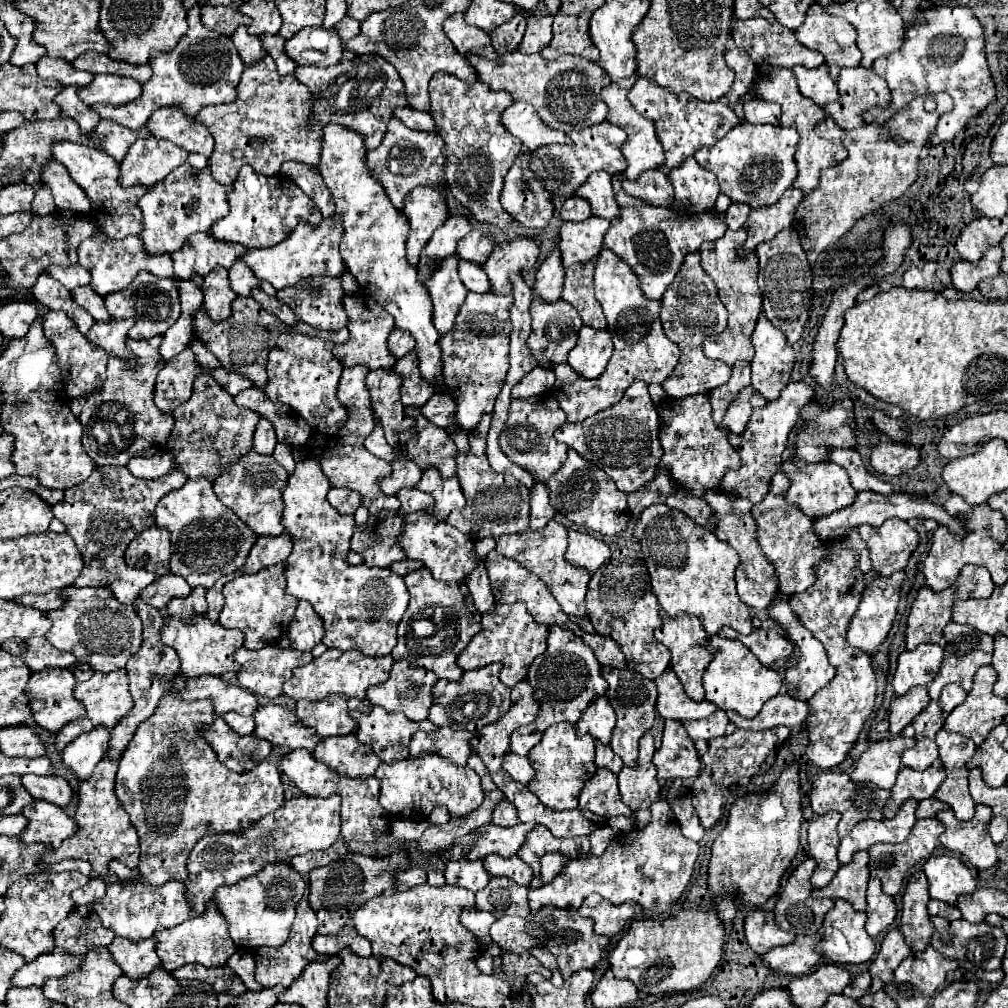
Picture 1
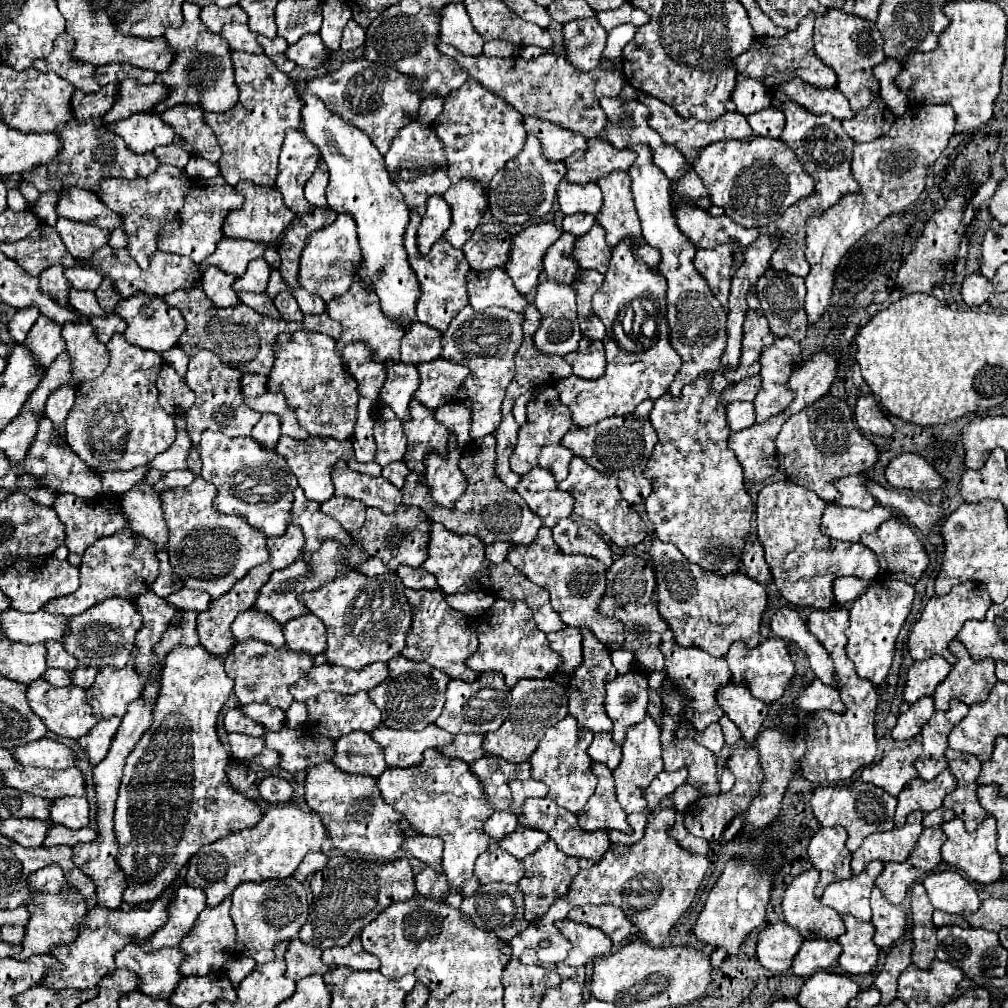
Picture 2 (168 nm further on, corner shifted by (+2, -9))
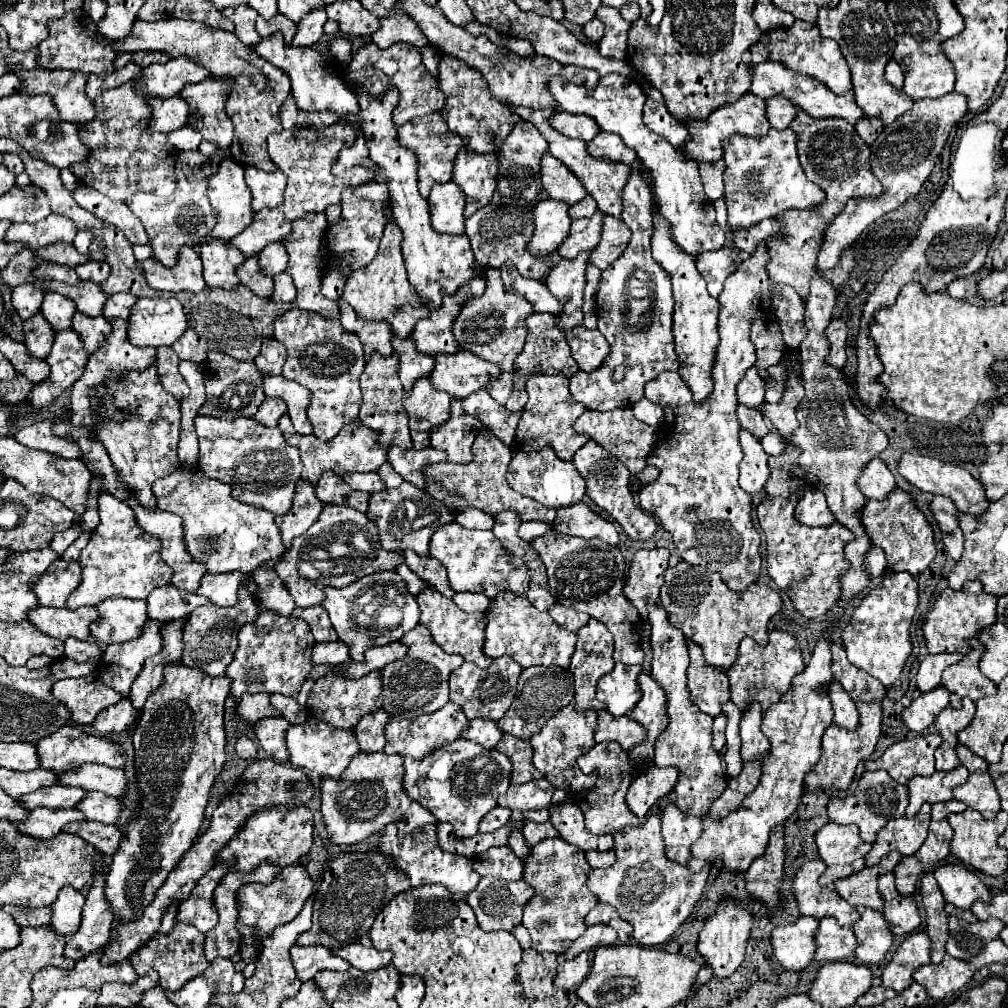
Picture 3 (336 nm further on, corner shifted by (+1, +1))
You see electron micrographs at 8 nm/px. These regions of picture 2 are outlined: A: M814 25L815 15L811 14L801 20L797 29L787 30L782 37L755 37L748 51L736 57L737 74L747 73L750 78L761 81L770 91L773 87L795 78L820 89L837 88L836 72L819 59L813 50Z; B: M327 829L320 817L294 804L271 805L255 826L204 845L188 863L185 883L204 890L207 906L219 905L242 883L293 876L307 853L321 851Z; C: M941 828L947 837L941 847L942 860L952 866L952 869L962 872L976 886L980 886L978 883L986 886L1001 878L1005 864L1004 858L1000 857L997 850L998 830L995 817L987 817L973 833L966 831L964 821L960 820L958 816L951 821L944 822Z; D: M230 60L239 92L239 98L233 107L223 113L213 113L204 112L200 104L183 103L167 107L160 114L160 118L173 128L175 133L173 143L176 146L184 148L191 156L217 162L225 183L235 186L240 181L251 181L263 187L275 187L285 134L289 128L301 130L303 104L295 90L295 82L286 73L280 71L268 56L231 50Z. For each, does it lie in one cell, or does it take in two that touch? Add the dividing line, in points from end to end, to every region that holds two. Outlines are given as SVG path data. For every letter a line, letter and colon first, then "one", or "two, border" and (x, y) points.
A: one
B: one
C: one
D: two, border (205, 112), (203, 120), (215, 134), (221, 151), (217, 162)

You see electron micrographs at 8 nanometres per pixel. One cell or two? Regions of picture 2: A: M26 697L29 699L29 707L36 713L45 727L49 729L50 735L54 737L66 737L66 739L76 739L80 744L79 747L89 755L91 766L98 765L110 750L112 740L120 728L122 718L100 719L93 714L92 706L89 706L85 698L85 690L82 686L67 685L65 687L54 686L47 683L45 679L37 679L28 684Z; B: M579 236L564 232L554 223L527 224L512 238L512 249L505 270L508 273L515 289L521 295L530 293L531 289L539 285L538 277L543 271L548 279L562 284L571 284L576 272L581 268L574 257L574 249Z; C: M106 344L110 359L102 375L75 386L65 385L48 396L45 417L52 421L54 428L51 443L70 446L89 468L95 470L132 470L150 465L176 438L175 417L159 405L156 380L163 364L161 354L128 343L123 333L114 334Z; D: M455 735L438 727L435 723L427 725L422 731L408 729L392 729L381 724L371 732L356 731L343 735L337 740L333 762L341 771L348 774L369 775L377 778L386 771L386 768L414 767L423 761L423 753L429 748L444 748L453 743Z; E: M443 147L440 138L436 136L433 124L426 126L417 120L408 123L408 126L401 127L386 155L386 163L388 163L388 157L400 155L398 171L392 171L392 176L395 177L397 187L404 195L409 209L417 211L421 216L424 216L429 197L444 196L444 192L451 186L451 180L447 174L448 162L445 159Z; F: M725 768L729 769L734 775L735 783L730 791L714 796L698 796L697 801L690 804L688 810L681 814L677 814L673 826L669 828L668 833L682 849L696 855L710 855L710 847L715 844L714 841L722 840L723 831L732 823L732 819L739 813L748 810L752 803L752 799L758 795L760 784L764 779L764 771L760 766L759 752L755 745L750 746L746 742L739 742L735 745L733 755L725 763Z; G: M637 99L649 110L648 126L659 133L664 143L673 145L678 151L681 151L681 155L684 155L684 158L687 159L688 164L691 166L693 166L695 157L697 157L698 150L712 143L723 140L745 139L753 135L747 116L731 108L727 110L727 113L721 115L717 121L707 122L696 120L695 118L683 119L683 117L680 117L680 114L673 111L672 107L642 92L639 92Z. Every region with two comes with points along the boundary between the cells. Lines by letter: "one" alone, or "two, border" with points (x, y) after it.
A: two, border (101, 720), (89, 730), (77, 740)
B: two, border (564, 232), (545, 251), (542, 258), (543, 270)
C: two, border (75, 386), (74, 401), (65, 421), (66, 444)
D: two, border (371, 732), (371, 738), (384, 754), (384, 761), (387, 767)
E: one
F: two, border (682, 815), (683, 824), (691, 833), (705, 838), (712, 843)
G: one

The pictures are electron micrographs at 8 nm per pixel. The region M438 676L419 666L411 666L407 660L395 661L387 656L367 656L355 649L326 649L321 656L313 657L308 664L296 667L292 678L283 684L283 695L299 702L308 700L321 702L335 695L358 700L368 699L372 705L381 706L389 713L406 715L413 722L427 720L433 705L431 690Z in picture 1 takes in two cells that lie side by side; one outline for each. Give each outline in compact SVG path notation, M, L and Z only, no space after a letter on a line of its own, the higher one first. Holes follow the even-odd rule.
M339 648L326 649L321 656L313 657L308 664L295 668L292 678L283 684L283 695L296 703L299 700L321 702L335 695L364 700L367 699L366 691L371 686L383 684L390 678L394 663L391 654L375 657L367 656L355 649L345 651Z
M407 660L395 661L392 665L390 678L387 678L383 684L371 686L366 691L367 699L372 705L381 706L386 712L402 712L409 720L421 722L427 720L429 710L433 705L431 690L437 680L439 679L436 674L419 666L411 666Z

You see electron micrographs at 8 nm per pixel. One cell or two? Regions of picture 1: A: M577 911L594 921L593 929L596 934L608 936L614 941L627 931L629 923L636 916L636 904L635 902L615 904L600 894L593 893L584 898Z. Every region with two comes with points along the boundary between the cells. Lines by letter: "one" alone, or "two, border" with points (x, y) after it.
A: one

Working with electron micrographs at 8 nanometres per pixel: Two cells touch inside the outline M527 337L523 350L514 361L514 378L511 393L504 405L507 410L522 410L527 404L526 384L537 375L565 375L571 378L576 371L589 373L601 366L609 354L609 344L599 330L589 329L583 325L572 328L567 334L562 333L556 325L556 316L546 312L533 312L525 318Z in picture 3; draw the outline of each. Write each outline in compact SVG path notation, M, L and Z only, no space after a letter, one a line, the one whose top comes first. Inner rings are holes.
M533 312L525 318L527 337L523 350L514 361L514 378L511 393L504 405L507 410L522 410L527 404L528 393L526 384L529 379L537 375L565 375L571 378L579 370L577 362L573 360L571 349L567 344L566 334L556 325L556 316L546 312Z
M579 325L579 327L570 329L566 334L566 340L579 370L586 371L586 373L600 367L601 362L609 354L608 341L597 328L591 330Z

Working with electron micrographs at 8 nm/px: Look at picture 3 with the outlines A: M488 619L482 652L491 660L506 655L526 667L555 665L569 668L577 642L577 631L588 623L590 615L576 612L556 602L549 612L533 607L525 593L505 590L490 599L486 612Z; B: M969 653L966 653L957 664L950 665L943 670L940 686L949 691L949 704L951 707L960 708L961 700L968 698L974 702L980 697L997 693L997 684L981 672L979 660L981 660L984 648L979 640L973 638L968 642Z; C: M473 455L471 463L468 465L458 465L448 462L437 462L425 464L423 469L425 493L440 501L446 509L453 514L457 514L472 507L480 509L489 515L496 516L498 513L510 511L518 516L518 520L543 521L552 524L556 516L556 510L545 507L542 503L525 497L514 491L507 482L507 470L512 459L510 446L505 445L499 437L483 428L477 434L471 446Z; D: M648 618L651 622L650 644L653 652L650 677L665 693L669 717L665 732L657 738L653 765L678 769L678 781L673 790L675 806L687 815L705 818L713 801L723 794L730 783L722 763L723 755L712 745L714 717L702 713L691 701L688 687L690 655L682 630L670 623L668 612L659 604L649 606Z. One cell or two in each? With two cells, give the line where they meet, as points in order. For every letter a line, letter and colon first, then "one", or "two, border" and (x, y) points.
A: two, border (548, 612), (550, 618), (559, 627), (575, 633)
B: one
C: one
D: one

